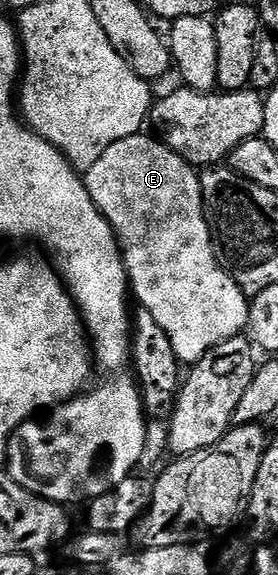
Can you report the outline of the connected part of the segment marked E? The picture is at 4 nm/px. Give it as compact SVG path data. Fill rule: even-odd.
M141 132L134 136L126 136L126 140L118 140L118 144L110 144L110 148L106 148L106 152L102 152L102 156L94 163L94 168L86 171L83 179L92 203L100 210L100 215L108 221L112 233L116 235L116 241L120 243L120 255L124 257L128 285L135 301L137 298L142 309L150 312L150 316L154 316L154 320L158 320L162 332L166 332L166 336L170 338L170 344L174 346L174 352L181 364L194 364L198 360L202 360L202 356L210 348L226 341L227 338L235 338L241 332L248 330L250 298L228 273L220 269L220 265L216 262L216 254L212 250L212 232L208 228L208 221L204 219L204 204L200 195L200 174L197 167L191 166L185 158L178 156L176 152L164 145L159 137L148 132Z

